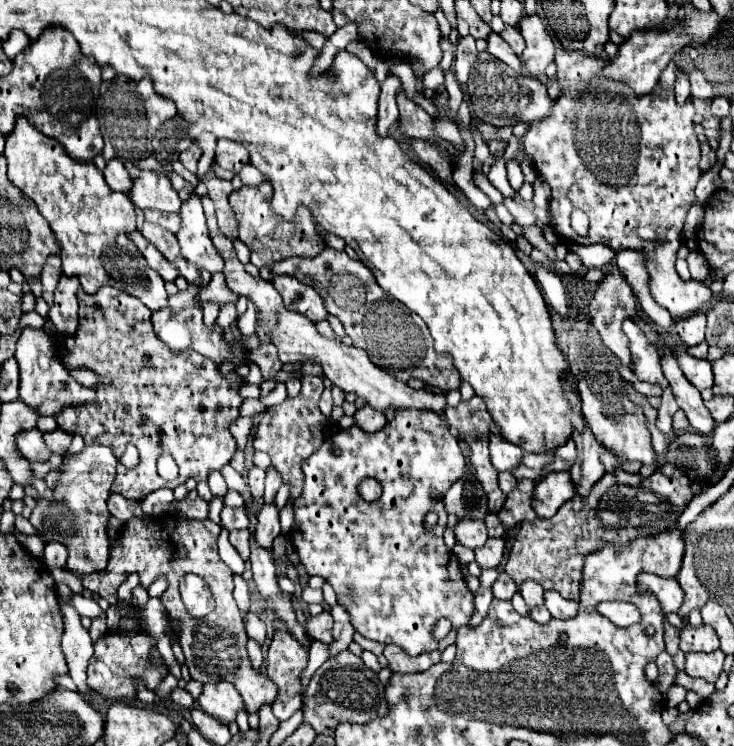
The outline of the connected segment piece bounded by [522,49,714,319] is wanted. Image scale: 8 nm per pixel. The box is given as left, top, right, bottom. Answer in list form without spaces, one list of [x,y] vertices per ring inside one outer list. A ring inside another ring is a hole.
[[[560,49],[554,61],[558,65],[560,97],[556,99],[548,117],[544,117],[544,121],[534,121],[522,139],[524,151],[532,159],[532,167],[552,189],[550,225],[554,233],[560,237],[560,241],[574,241],[582,245],[602,243],[616,253],[622,249],[644,251],[648,255],[652,299],[674,319],[702,311],[702,307],[712,301],[712,291],[700,281],[680,279],[674,269],[676,253],[682,245],[682,225],[688,209],[696,201],[694,187],[702,173],[698,167],[700,143],[694,131],[694,107],[690,99],[680,107],[672,97],[672,89],[662,87],[656,87],[652,93],[638,97],[630,87],[602,77],[600,69],[608,61],[596,55]],[[580,89],[586,89],[588,95],[596,97],[582,97],[586,93],[578,93]],[[574,209],[582,209],[590,219],[590,231],[586,237],[576,235],[576,231],[570,227],[570,213]]]

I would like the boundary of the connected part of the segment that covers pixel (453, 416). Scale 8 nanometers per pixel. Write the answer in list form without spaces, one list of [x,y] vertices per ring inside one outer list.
[[[472,397],[470,401],[462,401],[458,407],[448,407],[446,409],[446,421],[450,425],[450,429],[456,431],[458,439],[464,441],[466,445],[470,445],[470,463],[476,467],[476,479],[484,485],[484,491],[488,495],[488,507],[492,511],[500,511],[504,501],[506,501],[506,495],[500,491],[498,487],[498,471],[492,469],[492,463],[490,463],[490,455],[488,455],[488,437],[490,437],[490,425],[494,423],[492,421],[492,415],[488,413],[484,401],[480,401],[480,397]]]

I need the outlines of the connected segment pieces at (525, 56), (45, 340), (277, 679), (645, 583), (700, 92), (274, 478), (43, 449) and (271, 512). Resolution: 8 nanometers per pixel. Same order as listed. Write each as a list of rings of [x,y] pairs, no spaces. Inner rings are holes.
[[[538,15],[524,17],[518,25],[526,49],[522,53],[522,63],[530,75],[542,75],[548,63],[554,59],[554,37],[550,29],[544,25],[544,21]]]
[[[28,325],[22,327],[14,357],[20,365],[20,399],[26,405],[36,407],[40,411],[40,415],[54,415],[54,413],[60,413],[60,409],[64,409],[68,405],[84,405],[84,403],[92,403],[96,399],[94,389],[82,387],[76,379],[70,377],[70,373],[64,369],[64,365],[60,365],[56,345],[44,329],[36,329],[36,327],[28,327]]]
[[[274,631],[266,657],[266,675],[278,685],[278,697],[272,703],[272,711],[280,721],[290,719],[300,707],[302,671],[308,665],[308,651],[290,635]]]
[[[640,573],[638,575],[638,593],[652,593],[656,595],[664,615],[668,613],[676,613],[682,605],[682,589],[678,585],[676,579],[672,577],[660,577],[656,573]]]
[[[694,67],[690,73],[688,73],[688,79],[692,83],[692,95],[694,97],[702,97],[702,99],[710,99],[714,93],[712,93],[712,83],[706,81],[706,77],[702,75],[702,71],[699,71]]]
[[[268,467],[268,471],[266,471],[268,475],[266,475],[266,491],[264,491],[264,501],[266,503],[270,503],[274,497],[276,497],[276,491],[280,489],[280,485],[282,485],[282,477],[280,477],[280,473],[276,473],[276,469],[272,469],[272,467]]]
[[[38,427],[28,429],[28,431],[20,431],[16,435],[16,445],[28,461],[48,461],[52,455],[48,445],[44,445],[42,431]]]
[[[272,501],[272,505],[262,505],[262,511],[258,515],[258,527],[256,527],[256,541],[270,549],[272,539],[280,533],[280,519],[278,519],[278,507]]]

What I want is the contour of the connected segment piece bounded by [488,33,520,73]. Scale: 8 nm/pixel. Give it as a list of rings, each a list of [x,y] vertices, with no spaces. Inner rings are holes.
[[[490,33],[490,37],[488,37],[488,53],[492,57],[508,63],[512,69],[516,69],[520,73],[520,59],[518,59],[518,55],[506,45],[504,39],[498,37],[498,33]]]

